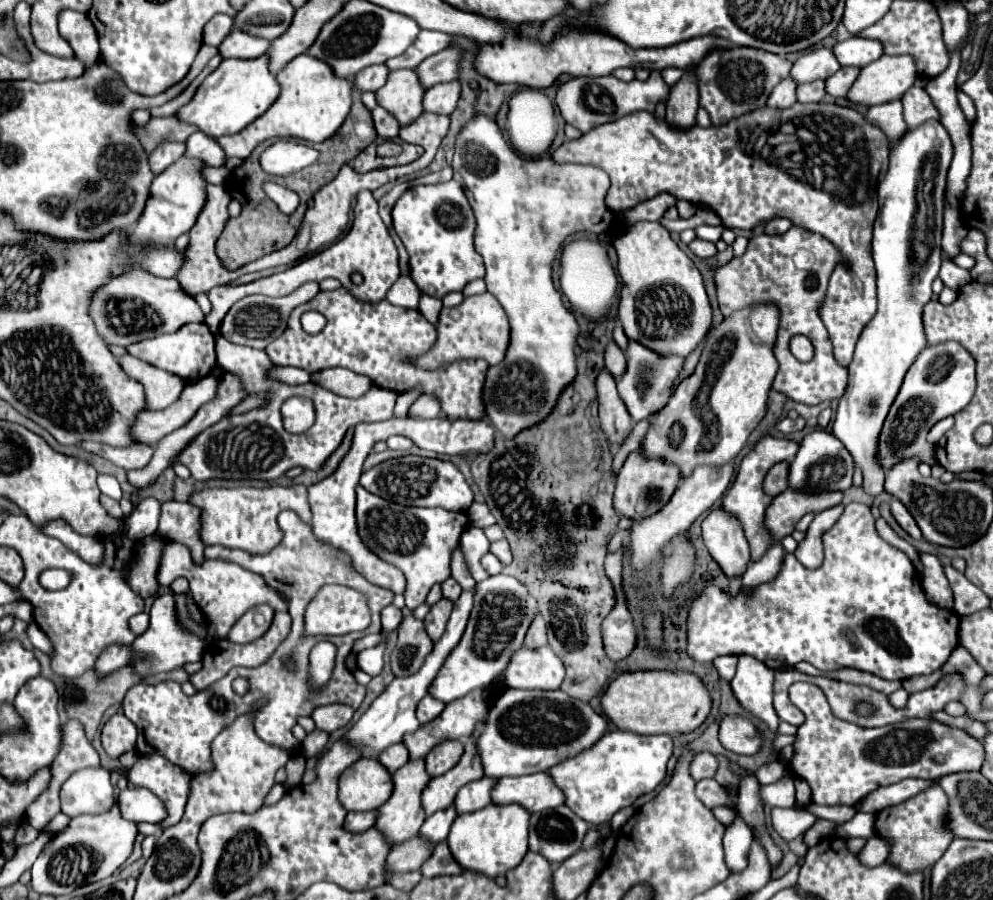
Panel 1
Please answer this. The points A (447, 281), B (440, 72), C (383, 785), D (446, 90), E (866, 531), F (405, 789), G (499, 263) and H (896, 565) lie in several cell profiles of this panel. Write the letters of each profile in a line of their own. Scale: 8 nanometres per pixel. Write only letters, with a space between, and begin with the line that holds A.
A
B
C
D
E H
F
G

